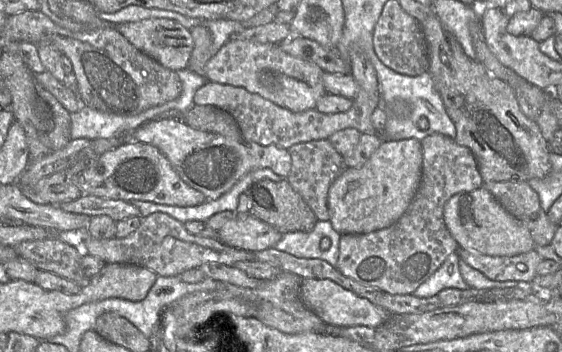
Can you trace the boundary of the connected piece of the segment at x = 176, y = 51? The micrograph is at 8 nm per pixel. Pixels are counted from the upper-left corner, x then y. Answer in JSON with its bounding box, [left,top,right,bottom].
[115,18,194,71]

